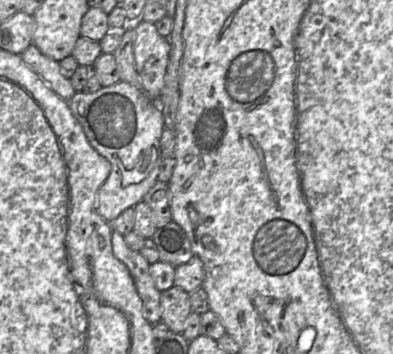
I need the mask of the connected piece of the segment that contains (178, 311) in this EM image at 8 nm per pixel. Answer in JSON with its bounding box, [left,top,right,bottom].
[161,286,192,333]

